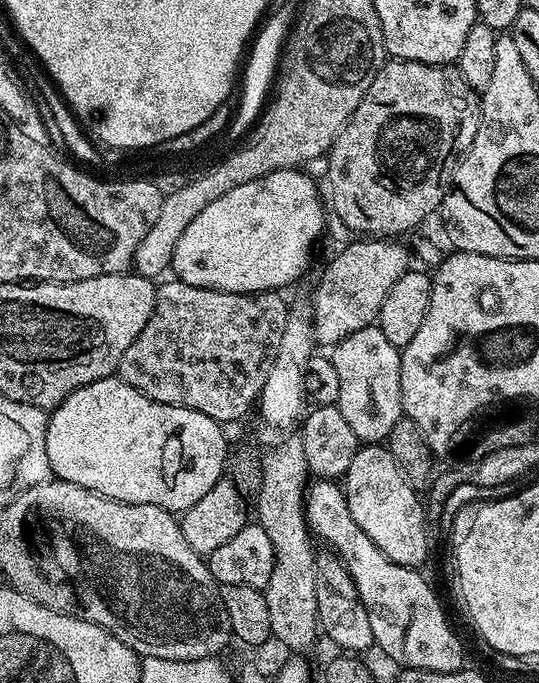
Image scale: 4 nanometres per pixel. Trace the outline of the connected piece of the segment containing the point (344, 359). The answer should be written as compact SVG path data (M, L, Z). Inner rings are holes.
M378 326L354 330L354 334L331 349L330 359L342 385L336 407L342 410L342 418L346 418L350 430L364 444L387 441L390 430L404 416L400 354L401 349L395 348Z

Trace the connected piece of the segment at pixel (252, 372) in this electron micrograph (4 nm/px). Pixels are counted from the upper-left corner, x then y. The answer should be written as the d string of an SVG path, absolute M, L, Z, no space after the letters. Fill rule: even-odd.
M175 278L168 279L163 281L163 283L165 282L164 285L161 283L157 287L156 305L150 314L150 322L146 322L146 326L142 326L142 334L138 334L138 338L134 338L134 342L130 342L126 354L122 354L122 362L118 369L119 380L134 386L134 390L154 398L154 402L198 410L202 414L217 420L220 425L231 420L244 420L247 417L247 412L251 408L253 411L254 405L259 401L260 391L266 386L266 378L274 366L274 358L278 354L278 346L282 346L282 330L286 330L286 318L288 317L288 309L290 307L289 301L287 299L284 301L280 297L283 295L276 290L271 292L223 292L217 288L190 286L186 282Z

